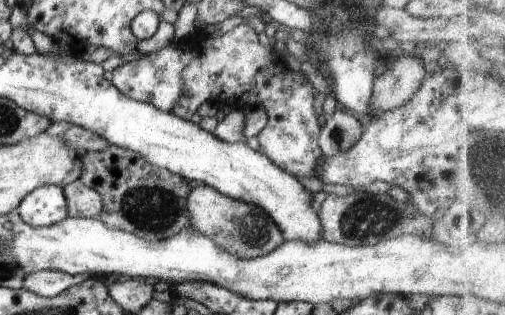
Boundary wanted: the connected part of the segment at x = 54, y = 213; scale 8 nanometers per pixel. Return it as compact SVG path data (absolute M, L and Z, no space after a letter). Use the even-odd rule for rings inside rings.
M44 185L29 192L17 209L18 216L35 227L50 226L68 217L63 189L54 185Z

